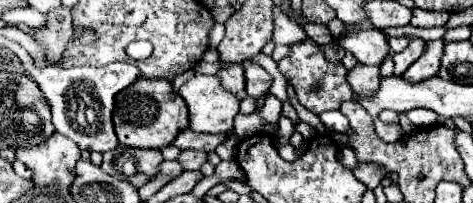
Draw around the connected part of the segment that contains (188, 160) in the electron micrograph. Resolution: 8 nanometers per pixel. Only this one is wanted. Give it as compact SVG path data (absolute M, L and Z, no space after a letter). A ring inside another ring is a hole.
M185 150L179 156L179 164L187 170L199 170L207 162L207 152L201 150Z

